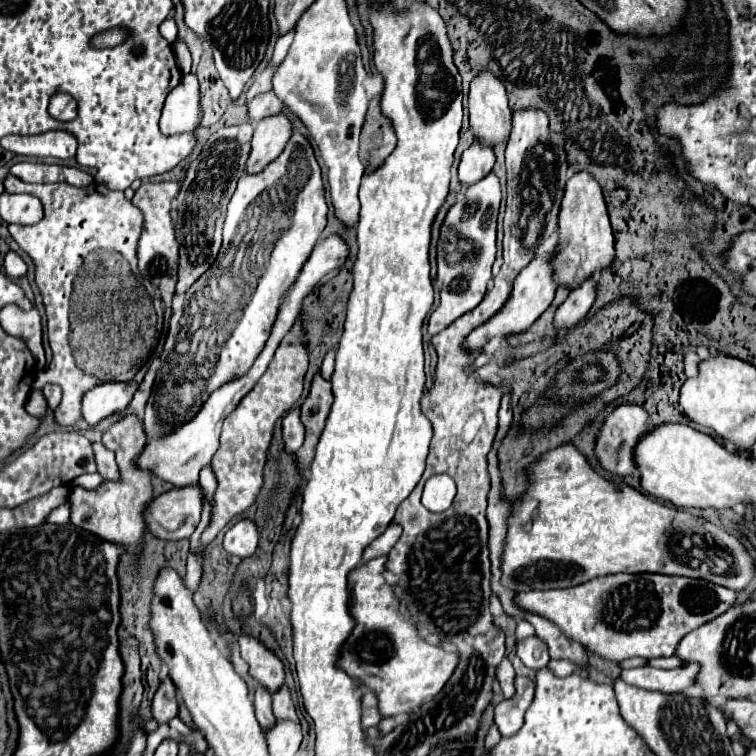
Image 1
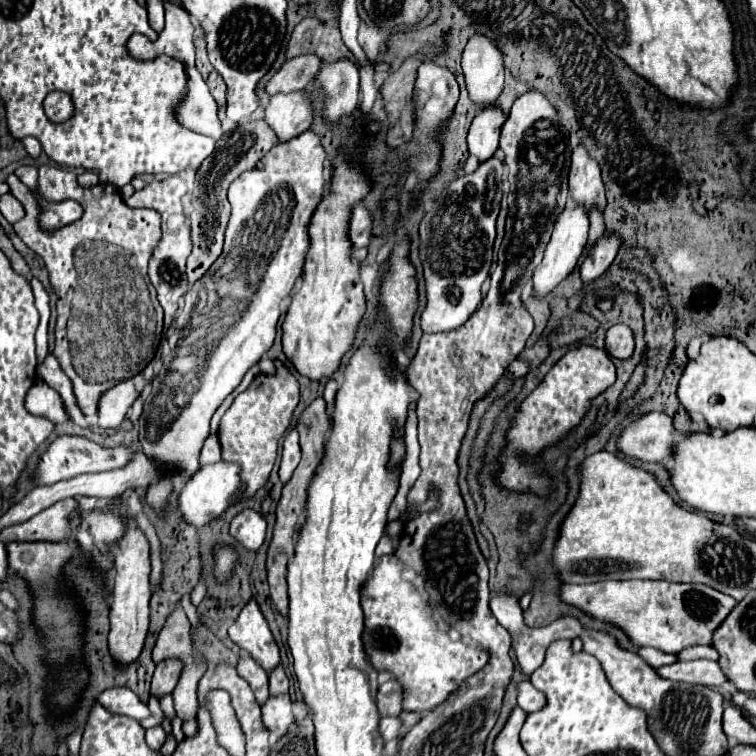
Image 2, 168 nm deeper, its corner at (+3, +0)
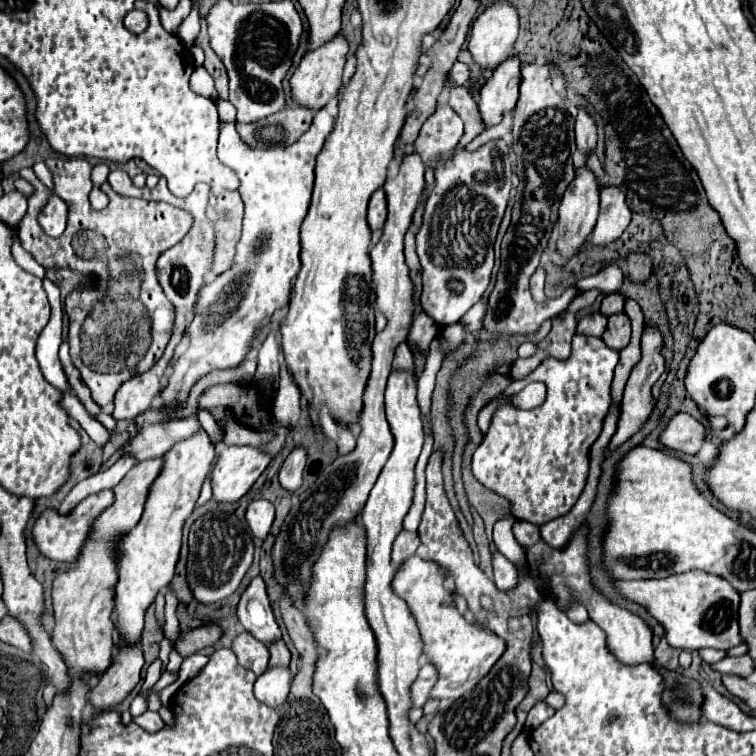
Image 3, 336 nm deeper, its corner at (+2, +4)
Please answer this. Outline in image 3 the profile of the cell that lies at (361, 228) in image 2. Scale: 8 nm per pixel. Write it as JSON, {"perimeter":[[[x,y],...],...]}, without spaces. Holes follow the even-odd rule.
{"perimeter":[[[377,189],[371,195],[371,201],[369,201],[367,221],[369,221],[369,227],[375,231],[375,229],[381,229],[385,225],[385,219],[387,219],[387,199],[385,199],[385,191],[383,189]]]}

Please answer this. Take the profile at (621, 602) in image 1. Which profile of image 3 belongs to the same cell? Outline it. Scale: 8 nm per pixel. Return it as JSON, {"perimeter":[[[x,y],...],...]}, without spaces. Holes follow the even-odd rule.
{"perimeter":[[[689,571],[683,575],[671,575],[665,579],[641,579],[641,581],[617,581],[617,589],[631,601],[641,603],[649,613],[665,627],[667,641],[679,649],[731,649],[743,643],[739,635],[739,593],[719,575],[705,571]]]}

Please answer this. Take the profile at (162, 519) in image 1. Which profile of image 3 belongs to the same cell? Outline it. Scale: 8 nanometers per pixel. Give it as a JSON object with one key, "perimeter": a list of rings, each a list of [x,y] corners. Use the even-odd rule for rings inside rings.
{"perimeter":[[[233,445],[223,449],[211,475],[213,499],[225,503],[241,499],[271,463],[271,459],[273,457],[261,447]]]}

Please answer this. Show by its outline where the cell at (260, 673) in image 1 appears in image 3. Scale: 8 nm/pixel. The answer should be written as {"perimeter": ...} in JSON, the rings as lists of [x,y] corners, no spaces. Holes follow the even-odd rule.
{"perimeter":[[[261,575],[253,577],[249,587],[243,591],[241,601],[237,605],[237,619],[255,639],[263,641],[265,645],[275,639],[281,639],[281,631],[273,617]]]}

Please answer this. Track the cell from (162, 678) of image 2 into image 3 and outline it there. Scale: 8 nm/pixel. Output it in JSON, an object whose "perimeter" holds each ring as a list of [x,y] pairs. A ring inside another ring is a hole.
{"perimeter":[[[203,625],[203,627],[197,627],[197,629],[189,631],[189,633],[181,633],[175,647],[183,657],[187,657],[187,655],[197,653],[197,651],[201,651],[205,647],[213,647],[221,639],[221,635],[223,635],[221,627]]]}

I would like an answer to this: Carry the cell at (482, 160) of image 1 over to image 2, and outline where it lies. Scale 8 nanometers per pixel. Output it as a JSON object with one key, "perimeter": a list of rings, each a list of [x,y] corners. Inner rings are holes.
{"perimeter":[[[486,109],[480,111],[468,131],[468,153],[474,155],[480,163],[490,159],[498,149],[500,127],[506,115],[500,109]]]}

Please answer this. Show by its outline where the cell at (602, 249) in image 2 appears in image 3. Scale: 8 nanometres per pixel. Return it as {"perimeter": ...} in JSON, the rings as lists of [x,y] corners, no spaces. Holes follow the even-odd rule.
{"perimeter":[[[605,185],[601,191],[601,213],[589,241],[593,245],[611,243],[627,229],[629,221],[631,209],[627,209],[625,195],[617,187]]]}

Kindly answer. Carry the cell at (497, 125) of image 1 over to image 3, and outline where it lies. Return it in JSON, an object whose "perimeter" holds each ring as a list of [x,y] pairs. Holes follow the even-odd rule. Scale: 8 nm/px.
{"perimeter":[[[499,1],[487,7],[473,23],[471,37],[469,37],[469,51],[473,59],[481,65],[481,69],[493,71],[499,61],[505,61],[513,53],[513,43],[517,41],[517,31],[519,31],[519,13],[509,1]]]}

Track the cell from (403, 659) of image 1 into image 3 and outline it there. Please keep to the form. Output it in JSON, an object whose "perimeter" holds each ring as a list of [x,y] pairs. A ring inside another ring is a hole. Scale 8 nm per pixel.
{"perimeter":[[[409,557],[403,567],[397,571],[393,589],[399,597],[403,597],[417,619],[421,637],[423,637],[423,653],[427,661],[435,663],[439,669],[439,683],[435,683],[431,697],[457,701],[467,695],[499,661],[505,653],[505,641],[497,637],[493,631],[479,627],[475,621],[467,621],[455,605],[455,593],[443,585],[445,577],[441,567],[433,561],[423,561],[421,557]]]}

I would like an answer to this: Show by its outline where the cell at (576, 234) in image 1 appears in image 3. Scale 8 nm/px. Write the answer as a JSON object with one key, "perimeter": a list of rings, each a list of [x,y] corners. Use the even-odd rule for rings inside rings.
{"perimeter":[[[579,107],[579,115],[575,119],[575,137],[577,137],[577,147],[583,155],[587,155],[589,151],[595,149],[597,121],[585,107]]]}

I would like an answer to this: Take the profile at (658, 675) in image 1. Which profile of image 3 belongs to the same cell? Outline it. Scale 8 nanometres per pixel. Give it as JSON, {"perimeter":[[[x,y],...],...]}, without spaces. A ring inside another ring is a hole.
{"perimeter":[[[743,655],[743,657],[725,657],[723,661],[715,663],[713,669],[717,669],[719,673],[735,673],[741,677],[747,677],[755,671],[755,661],[751,655]]]}

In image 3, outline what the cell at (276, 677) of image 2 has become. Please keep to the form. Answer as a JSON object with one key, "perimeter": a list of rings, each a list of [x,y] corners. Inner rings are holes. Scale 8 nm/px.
{"perimeter":[[[283,639],[273,641],[273,643],[269,645],[269,653],[271,653],[269,665],[289,665],[289,657],[291,657],[291,653],[289,653],[287,645],[283,643]]]}

